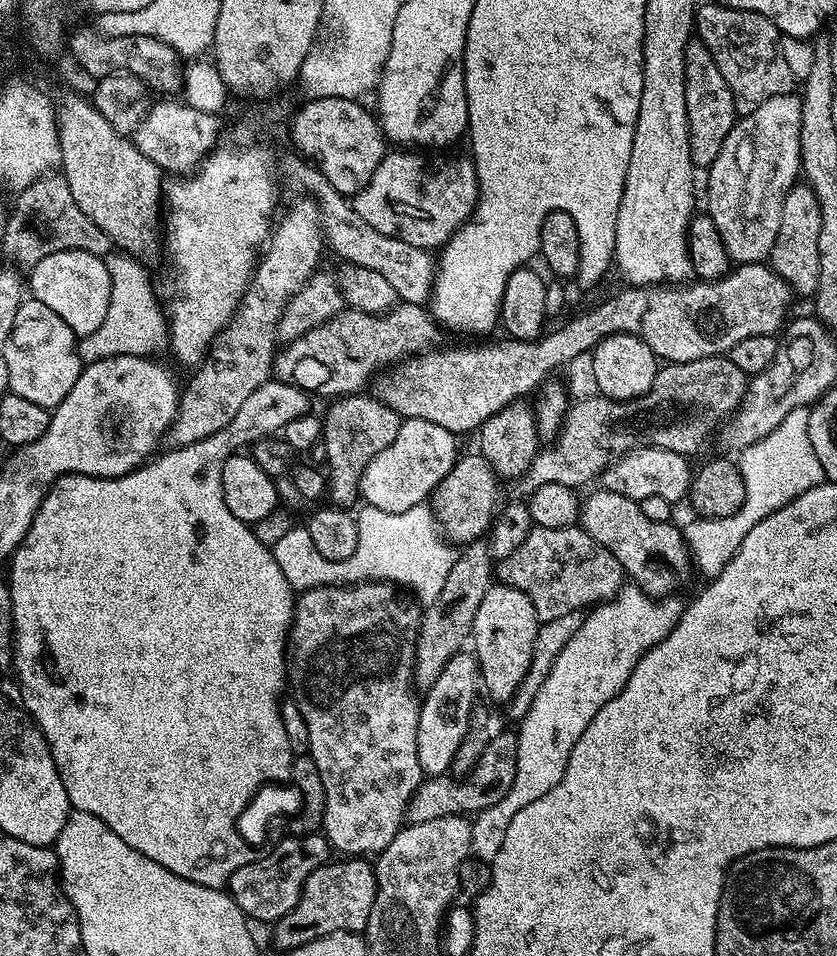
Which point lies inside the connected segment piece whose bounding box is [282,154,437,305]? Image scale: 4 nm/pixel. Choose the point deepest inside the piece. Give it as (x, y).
(410, 269)

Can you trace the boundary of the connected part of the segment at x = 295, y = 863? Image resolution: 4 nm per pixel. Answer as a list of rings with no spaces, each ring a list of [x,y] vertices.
[[[312,832],[308,836],[285,835],[265,856],[249,859],[246,866],[234,870],[228,879],[226,888],[234,898],[234,902],[241,908],[249,921],[281,920],[300,900],[302,890],[306,886],[306,878],[318,866],[329,863],[330,845],[328,839],[320,832]]]

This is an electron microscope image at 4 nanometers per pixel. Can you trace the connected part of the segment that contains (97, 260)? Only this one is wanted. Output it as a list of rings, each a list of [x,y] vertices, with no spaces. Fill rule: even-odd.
[[[66,250],[42,258],[29,269],[26,284],[31,299],[42,302],[68,324],[74,335],[83,338],[105,321],[110,304],[110,276],[103,257],[85,251]]]

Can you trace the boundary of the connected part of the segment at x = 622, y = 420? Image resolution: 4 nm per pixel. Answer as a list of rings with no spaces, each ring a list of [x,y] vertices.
[[[727,355],[698,358],[681,364],[665,363],[656,373],[656,380],[646,394],[633,400],[611,400],[596,395],[589,400],[577,400],[564,415],[564,427],[551,441],[552,448],[541,447],[528,467],[529,485],[567,484],[577,486],[587,480],[597,479],[608,465],[636,448],[661,448],[674,450],[679,456],[691,457],[731,417],[744,401],[749,377]]]

